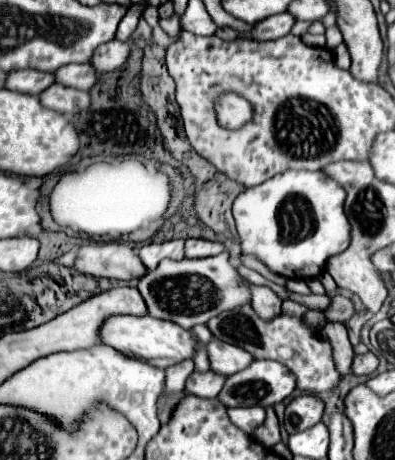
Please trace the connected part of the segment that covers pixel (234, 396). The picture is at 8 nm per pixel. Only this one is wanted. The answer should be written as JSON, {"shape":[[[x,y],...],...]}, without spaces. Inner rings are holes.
{"shape":[[[255,360],[255,362],[251,362],[251,366],[247,366],[247,370],[227,376],[223,390],[219,392],[219,400],[227,408],[235,408],[235,406],[267,408],[267,406],[273,406],[273,404],[285,400],[287,396],[291,396],[293,390],[295,390],[295,376],[283,364],[279,364],[275,360]]]}

